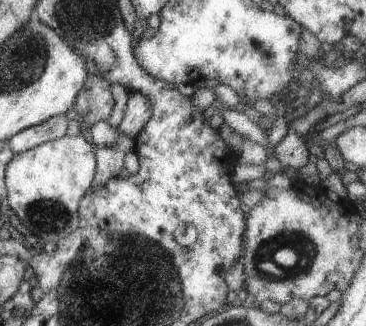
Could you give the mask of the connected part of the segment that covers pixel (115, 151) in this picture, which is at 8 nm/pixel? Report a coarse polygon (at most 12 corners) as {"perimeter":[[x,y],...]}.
{"perimeter":[[117,133],[111,146],[95,147],[97,190],[118,176],[134,138]]}

